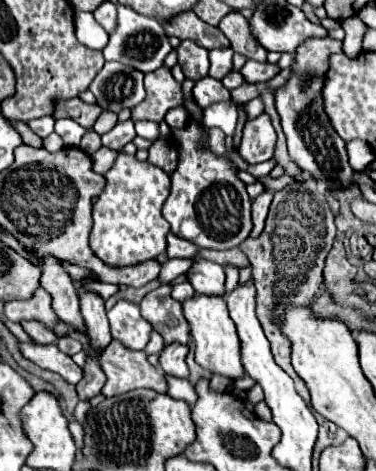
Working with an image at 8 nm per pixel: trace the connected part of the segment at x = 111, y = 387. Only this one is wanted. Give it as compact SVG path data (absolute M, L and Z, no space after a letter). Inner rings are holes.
M112 341L98 359L108 383L102 389L102 395L114 397L138 387L166 393L164 373L148 363L144 351L130 351L118 341Z

